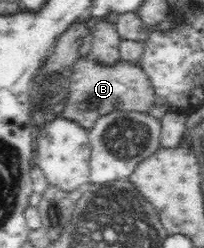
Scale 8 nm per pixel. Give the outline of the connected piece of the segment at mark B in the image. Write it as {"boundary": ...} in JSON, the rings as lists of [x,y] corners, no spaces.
{"boundary":[[[91,57],[83,58],[74,64],[73,74],[69,78],[68,102],[62,114],[70,120],[84,124],[87,129],[94,125],[94,120],[101,113],[112,110],[138,110],[150,113],[160,99],[148,74],[141,66],[125,61],[113,68],[98,65]]]}

